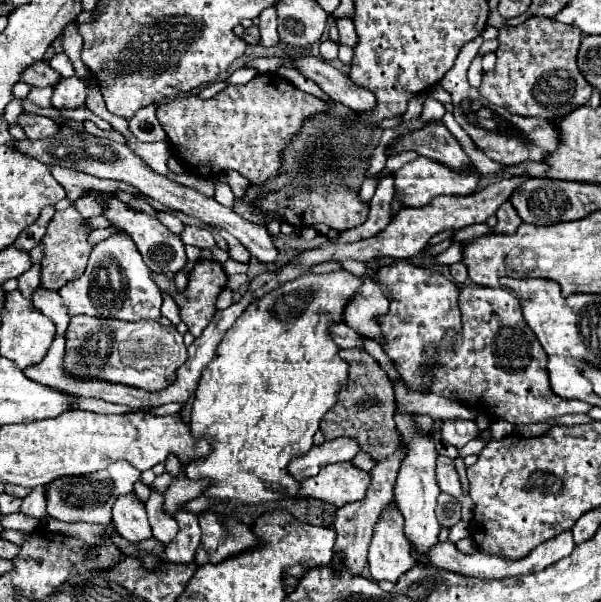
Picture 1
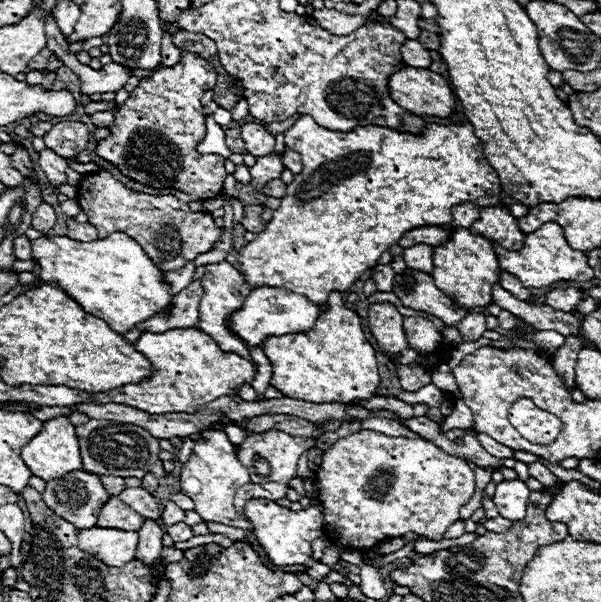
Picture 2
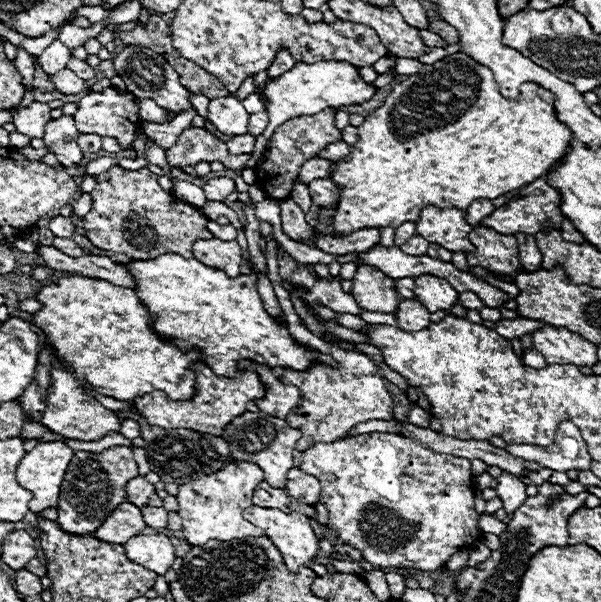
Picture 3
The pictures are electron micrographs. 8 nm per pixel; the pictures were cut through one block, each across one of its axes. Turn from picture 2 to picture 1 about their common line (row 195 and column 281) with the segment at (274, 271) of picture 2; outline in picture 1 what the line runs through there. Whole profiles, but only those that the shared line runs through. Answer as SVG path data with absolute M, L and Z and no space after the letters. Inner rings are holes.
M348 270L322 274L322 280L318 274L300 276L250 304L226 332L196 388L190 416L192 436L196 440L204 438L212 446L206 458L192 460L184 468L190 480L208 480L204 496L236 508L294 498L298 494L298 480L288 472L288 464L312 448L312 436L322 416L334 406L336 392L346 384L348 376L348 364L338 356L338 346L330 340L328 326L332 320L342 320L342 308L360 284L360 278Z

